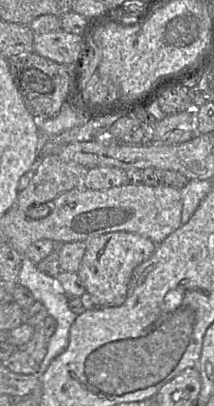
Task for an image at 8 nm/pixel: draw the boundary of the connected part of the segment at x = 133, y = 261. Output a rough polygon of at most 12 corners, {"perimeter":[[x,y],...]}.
{"perimeter":[[116,231],[86,241],[77,272],[102,307],[122,305],[156,244]]}

